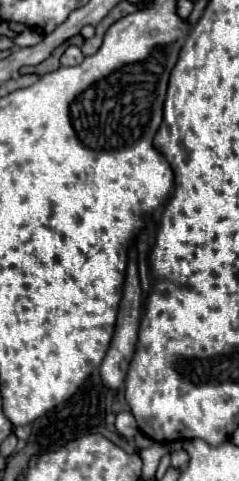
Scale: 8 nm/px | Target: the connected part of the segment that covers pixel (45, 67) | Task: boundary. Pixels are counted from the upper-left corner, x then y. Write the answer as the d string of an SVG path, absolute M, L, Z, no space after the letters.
M67 43L61 45L61 47L57 47L57 49L51 53L51 57L47 57L43 63L39 63L39 65L35 65L35 67L23 67L21 73L37 73L37 75L45 75L45 73L55 71L55 69L59 67L59 57L63 55L65 47L67 47Z

